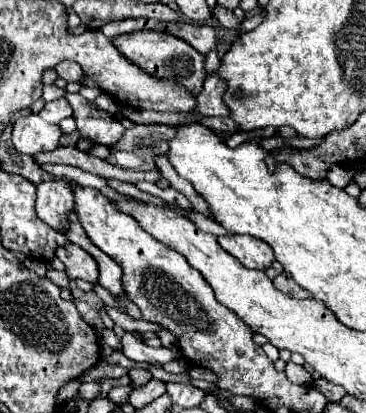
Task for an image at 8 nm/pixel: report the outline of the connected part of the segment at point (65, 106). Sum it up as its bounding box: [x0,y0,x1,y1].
[39,97,73,123]

